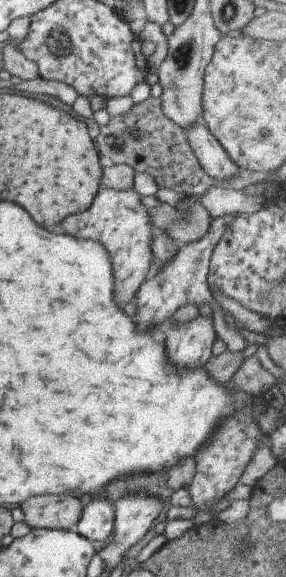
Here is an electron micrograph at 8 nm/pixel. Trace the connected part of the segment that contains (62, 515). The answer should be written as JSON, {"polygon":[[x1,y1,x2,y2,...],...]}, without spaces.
{"polygon":[[70,494,60,496,32,496,20,504,24,512,24,520,32,529,73,530,80,516,82,504,78,498]]}

